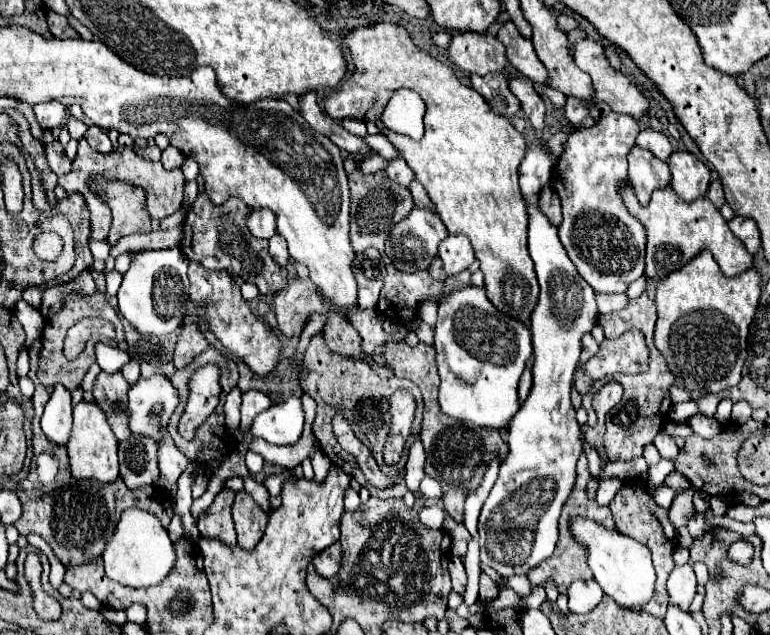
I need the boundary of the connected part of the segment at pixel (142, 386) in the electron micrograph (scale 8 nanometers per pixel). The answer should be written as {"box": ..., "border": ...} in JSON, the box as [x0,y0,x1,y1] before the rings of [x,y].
{"box":[128,375,178,441],"border":[[[166,375],[140,379],[128,391],[130,429],[160,441],[160,425],[168,423],[178,405],[178,393]]]}

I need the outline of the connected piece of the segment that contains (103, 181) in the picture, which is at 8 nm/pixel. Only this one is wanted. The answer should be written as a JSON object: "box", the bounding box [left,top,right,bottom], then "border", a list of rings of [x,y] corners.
{"box":[88,175,152,245],"border":[[[100,175],[90,177],[88,187],[92,189],[92,193],[102,195],[102,199],[112,211],[112,227],[108,233],[110,245],[116,245],[116,241],[124,235],[152,231],[150,217],[144,209],[144,189]]]}

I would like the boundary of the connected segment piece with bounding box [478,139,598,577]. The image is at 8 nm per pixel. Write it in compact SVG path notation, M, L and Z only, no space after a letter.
M538 139L534 143L528 143L528 153L524 161L518 167L520 175L520 189L526 199L528 207L528 249L530 257L534 261L534 271L538 275L540 283L540 297L538 305L532 313L530 333L532 333L532 345L534 345L534 383L528 399L522 403L520 411L510 421L508 429L508 457L500 463L500 475L494 483L478 523L480 533L480 561L496 569L502 577L510 575L524 575L544 559L548 559L554 553L556 541L558 541L558 517L564 505L564 499L568 499L568 493L572 491L574 479L576 479L576 463L582 455L582 439L580 439L580 425L576 421L576 411L570 403L570 389L574 385L574 373L578 369L580 359L580 339L584 333L588 333L598 323L598 307L594 301L594 293L590 285L576 273L576 267L572 261L568 261L564 247L558 239L558 229L548 221L548 217L538 207L540 189L550 179L552 171L552 159L546 149L546 143L540 143Z

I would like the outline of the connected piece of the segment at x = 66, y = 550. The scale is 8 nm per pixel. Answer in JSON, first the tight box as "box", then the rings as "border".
{"box":[16,337,174,565],"border":[[[40,337],[28,345],[28,355],[30,355],[30,371],[28,377],[34,381],[36,391],[32,397],[34,405],[34,417],[32,417],[32,447],[34,447],[34,463],[30,465],[30,475],[28,475],[28,489],[26,491],[16,491],[22,501],[22,517],[16,521],[16,529],[20,535],[36,533],[40,535],[56,553],[56,557],[68,565],[82,565],[92,561],[94,557],[102,555],[106,543],[110,541],[116,523],[122,515],[124,509],[128,507],[138,507],[144,509],[160,519],[164,527],[170,525],[170,519],[174,511],[170,509],[170,497],[164,489],[160,487],[142,487],[142,489],[128,489],[122,479],[116,479],[114,483],[100,485],[92,481],[92,485],[82,483],[72,479],[70,475],[70,465],[68,465],[68,453],[64,447],[48,445],[44,441],[44,433],[40,429],[40,417],[42,409],[48,401],[48,391],[44,385],[38,383],[36,379],[36,367],[38,367],[38,351],[42,349]]]}

